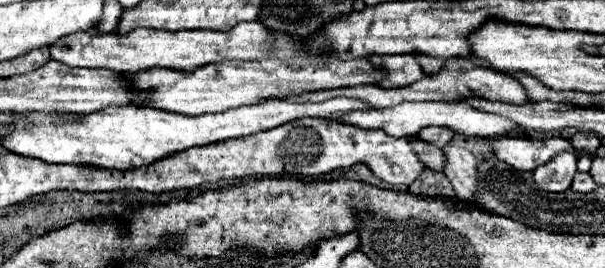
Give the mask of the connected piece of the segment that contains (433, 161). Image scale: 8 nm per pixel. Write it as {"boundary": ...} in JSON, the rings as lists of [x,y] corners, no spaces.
{"boundary":[[[407,137],[409,139],[409,143],[411,143],[411,147],[415,149],[415,153],[417,153],[417,157],[429,167],[429,169],[433,169],[433,171],[441,171],[443,169],[443,165],[445,165],[445,155],[443,155],[443,151],[441,149],[437,149],[435,145],[427,145],[425,141],[419,141],[419,137]]]}

